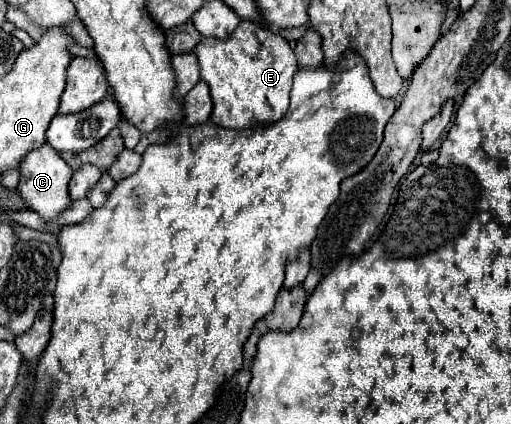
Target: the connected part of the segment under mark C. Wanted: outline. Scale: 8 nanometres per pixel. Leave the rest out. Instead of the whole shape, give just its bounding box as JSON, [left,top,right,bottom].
[17,144,73,222]

